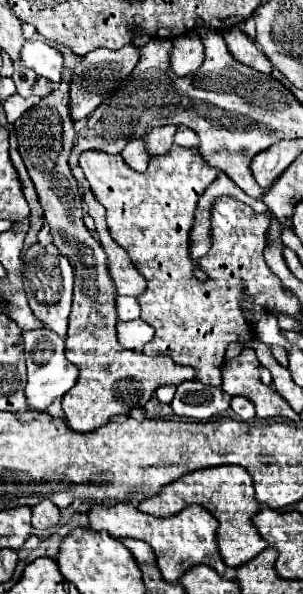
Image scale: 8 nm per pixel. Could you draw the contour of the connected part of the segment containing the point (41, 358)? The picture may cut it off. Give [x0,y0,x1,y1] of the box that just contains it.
[23,329,79,411]

